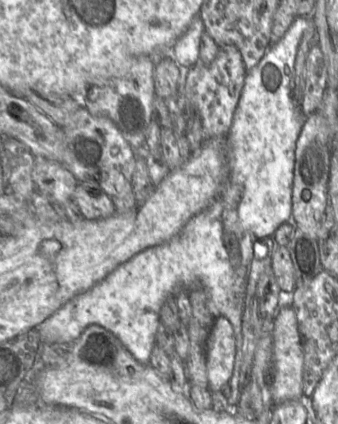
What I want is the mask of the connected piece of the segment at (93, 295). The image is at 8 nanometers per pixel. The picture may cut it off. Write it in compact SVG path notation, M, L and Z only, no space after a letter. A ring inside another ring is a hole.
M299 16L296 17L294 22L285 32L283 37L277 42L272 43L267 50L264 57L259 61L259 63L248 70L245 77L244 86L234 112L233 121L228 134L225 137L225 156L226 156L226 179L222 191L219 196L203 211L194 215L183 228L170 240L165 243L143 250L133 256L128 261L120 264L115 270L113 270L107 277L102 281L97 283L88 291L75 296L66 302L62 307L60 307L56 312L54 312L50 317L38 325L37 330L40 334L41 345L43 344L68 344L76 340L81 333L89 325L97 324L107 329L113 333L124 345L124 347L132 354L132 356L142 364L149 364L150 355L153 347L156 345L156 331L161 323L160 321L160 309L164 301L170 297L177 294L180 290L189 291L191 288L196 286L202 286L206 291L209 300L208 308L212 315L217 318L219 316L224 316L227 318L234 331L235 342L236 342L236 356L234 362L233 373L229 381L231 388L230 396L227 398L229 405L236 405L238 403L238 384L239 384L239 374L240 367L242 363L242 350L243 350L243 335L242 335L242 316L244 309L243 298L241 297L241 292L243 292L244 287L247 285L247 275L249 268L254 259L254 244L266 237L271 237L275 230L283 223L292 221L292 186L293 186L293 176L294 176L294 161L295 161L295 148L298 136L302 130L305 117L301 114L298 101L292 97L292 88L295 75L295 60L297 56L297 51L302 40L303 34L308 26L310 16Z

